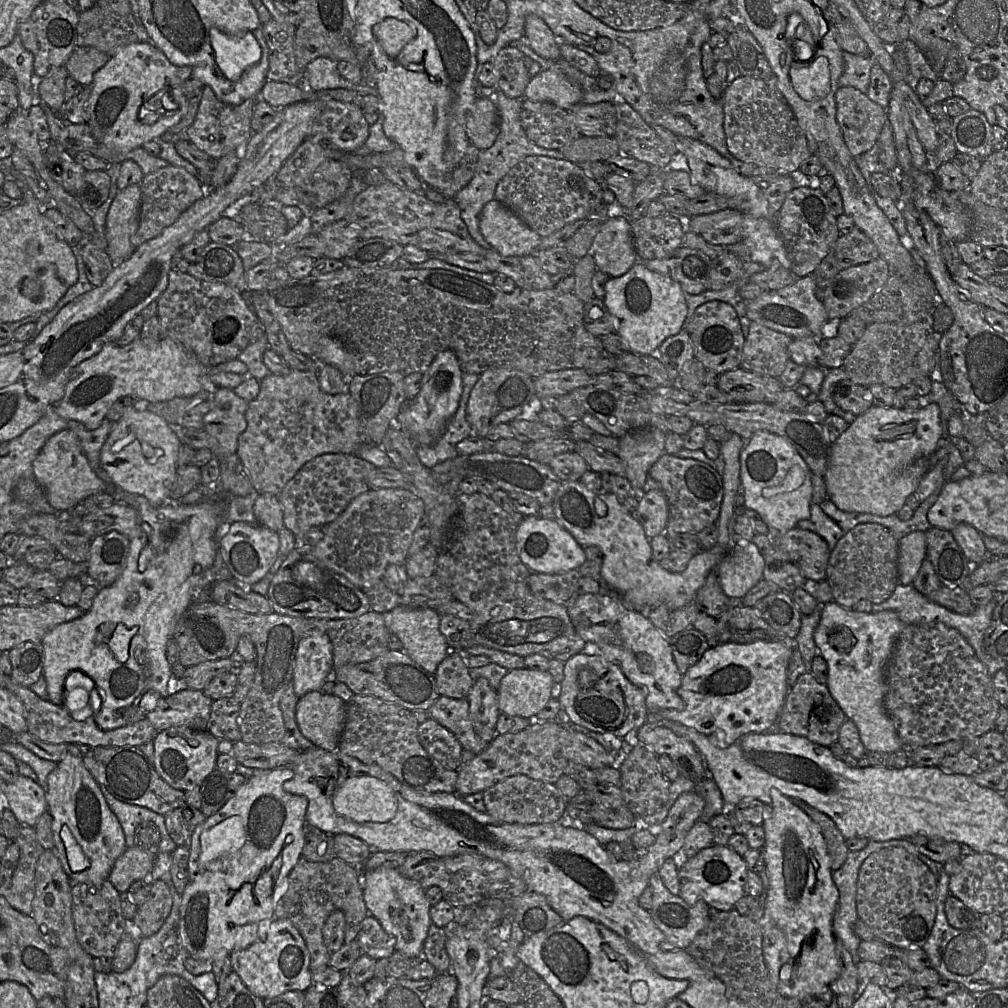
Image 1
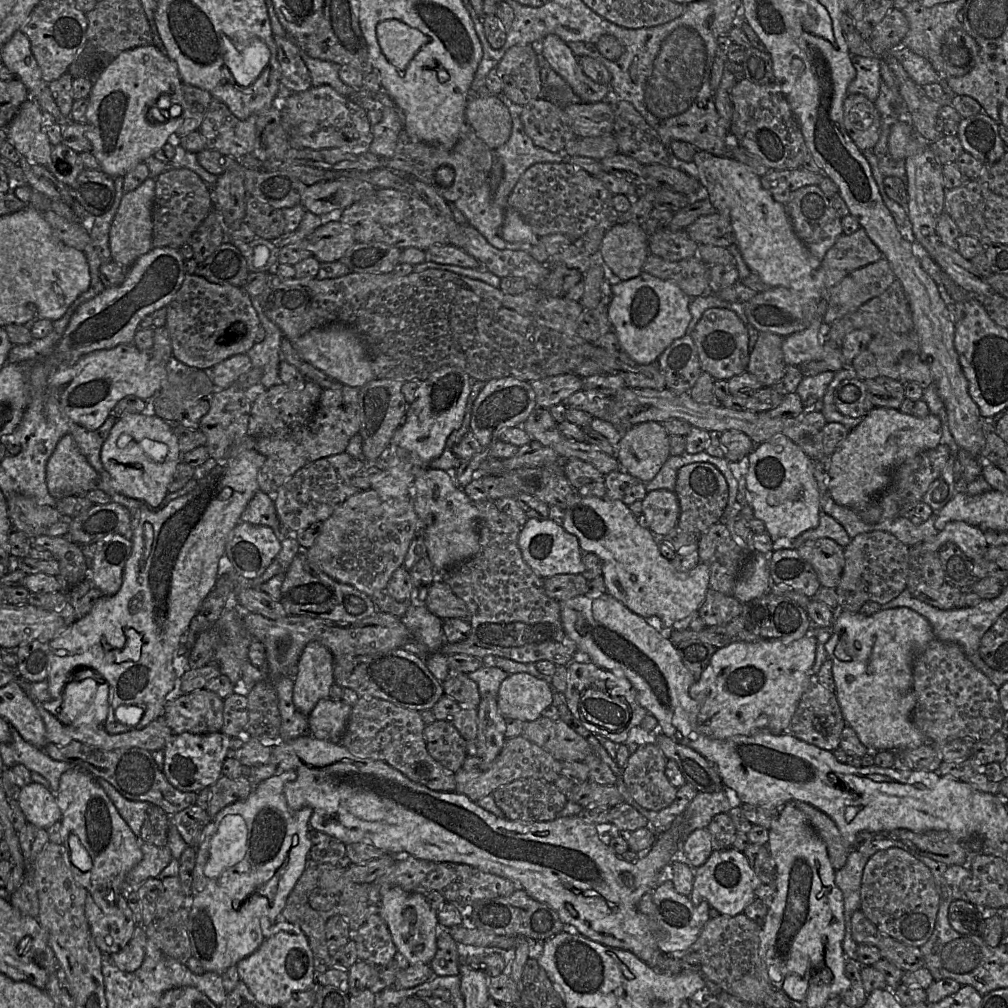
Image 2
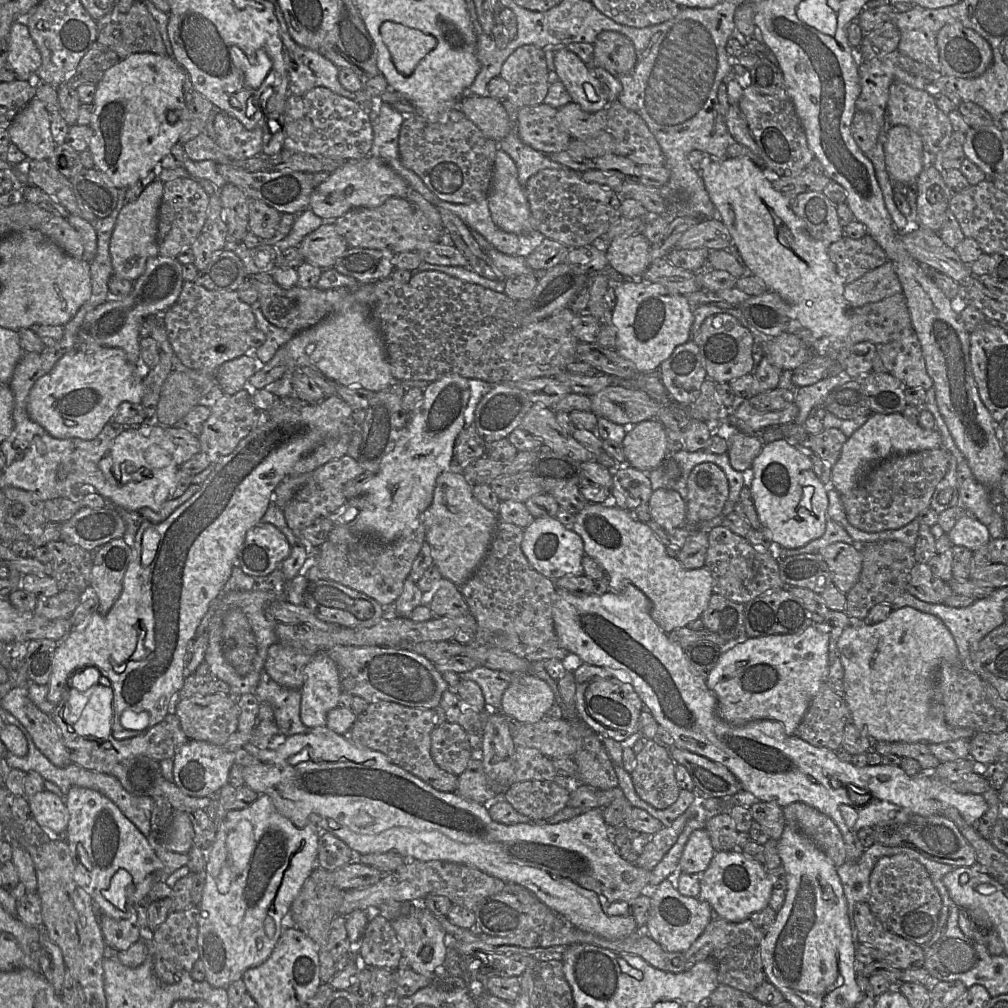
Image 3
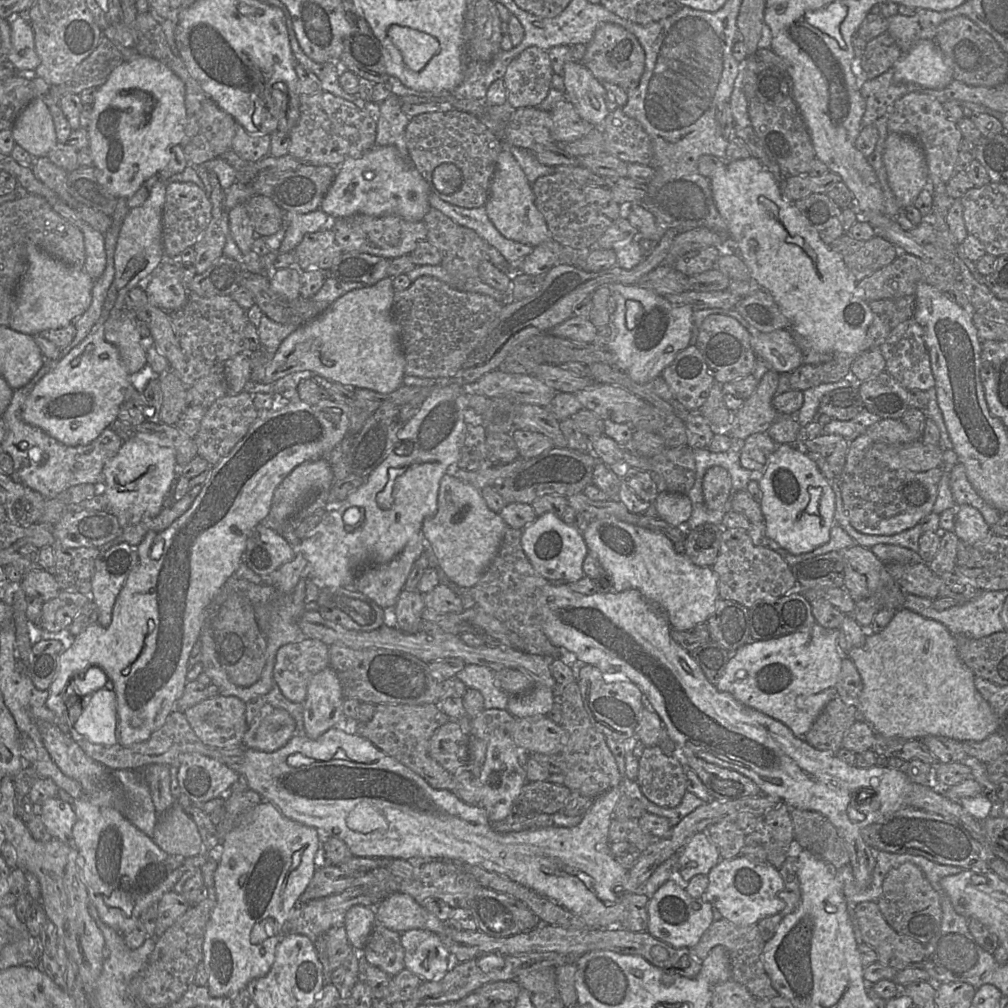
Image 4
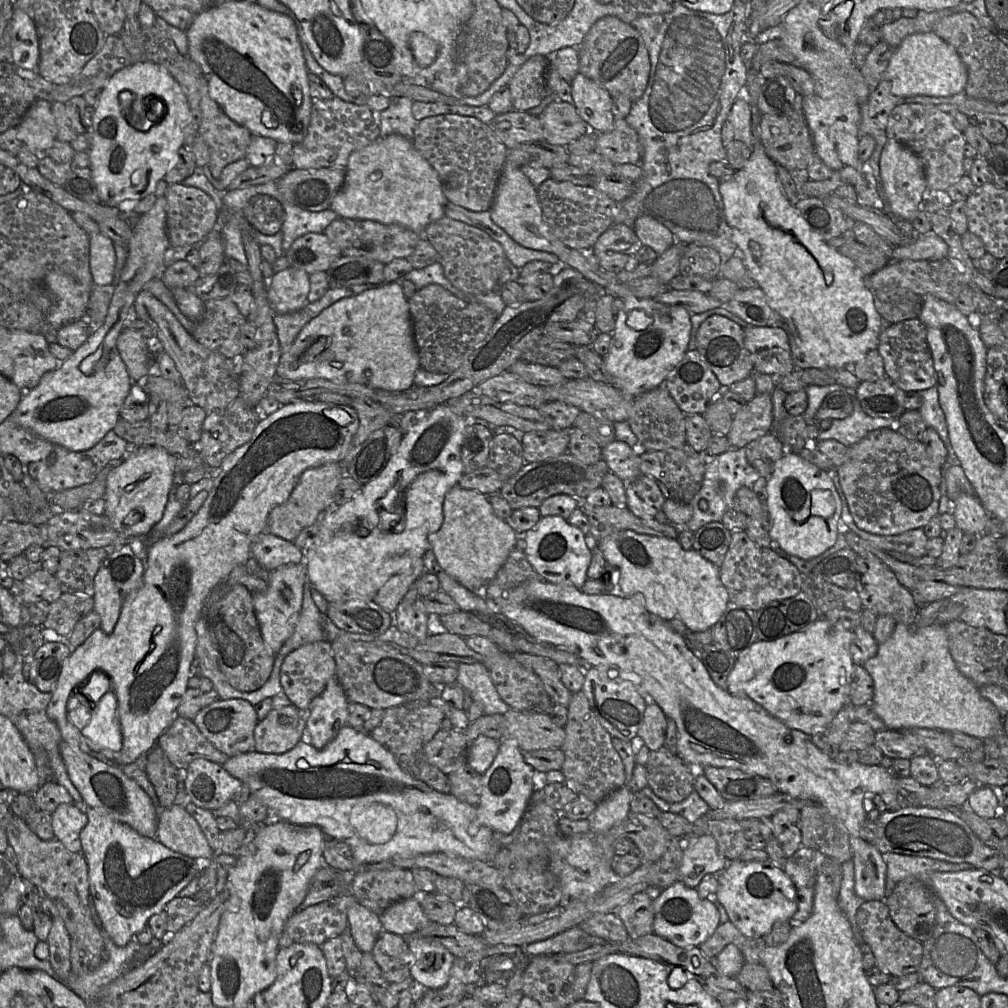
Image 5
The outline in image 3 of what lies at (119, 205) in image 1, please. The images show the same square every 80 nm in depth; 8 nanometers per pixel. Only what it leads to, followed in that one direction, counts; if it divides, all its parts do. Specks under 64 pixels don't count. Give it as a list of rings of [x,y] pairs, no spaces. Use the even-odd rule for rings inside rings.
[[[154,180],[133,202],[127,202],[117,218],[110,242],[114,275],[134,282],[145,270],[147,260],[159,254],[157,246],[158,213],[164,182]]]

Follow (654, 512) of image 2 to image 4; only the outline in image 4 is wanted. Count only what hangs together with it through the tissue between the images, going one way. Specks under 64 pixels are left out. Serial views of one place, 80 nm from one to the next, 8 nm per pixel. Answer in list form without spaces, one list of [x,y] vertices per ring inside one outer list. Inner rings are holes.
[[[665,491],[659,493],[654,504],[658,519],[671,526],[684,527],[692,515],[692,503],[685,494]]]

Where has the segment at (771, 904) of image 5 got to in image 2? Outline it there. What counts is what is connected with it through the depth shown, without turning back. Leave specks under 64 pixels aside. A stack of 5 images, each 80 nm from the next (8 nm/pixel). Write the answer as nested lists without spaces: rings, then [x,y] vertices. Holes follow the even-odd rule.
[[[733,848],[714,850],[702,866],[694,869],[694,883],[689,899],[695,906],[704,901],[720,915],[736,916],[743,914],[744,909],[755,900],[755,890],[760,885],[760,879],[743,852]]]

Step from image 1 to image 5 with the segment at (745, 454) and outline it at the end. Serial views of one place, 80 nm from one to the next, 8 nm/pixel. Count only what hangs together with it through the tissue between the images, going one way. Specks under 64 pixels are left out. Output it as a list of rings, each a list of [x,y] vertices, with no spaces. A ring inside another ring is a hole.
[[[786,452],[773,466],[767,481],[765,504],[769,516],[769,535],[787,554],[803,560],[822,555],[831,548],[840,532],[841,499],[827,471],[804,460],[798,453]]]

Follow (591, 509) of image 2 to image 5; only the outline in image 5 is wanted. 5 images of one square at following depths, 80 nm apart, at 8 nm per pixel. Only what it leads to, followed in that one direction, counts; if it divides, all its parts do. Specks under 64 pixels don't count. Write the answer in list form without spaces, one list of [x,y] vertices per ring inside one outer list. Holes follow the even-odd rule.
[[[622,530],[601,539],[596,546],[617,571],[619,590],[625,595],[642,595],[648,611],[665,621],[678,620],[690,631],[702,632],[719,621],[729,603],[719,567],[693,549],[684,550],[678,538]]]

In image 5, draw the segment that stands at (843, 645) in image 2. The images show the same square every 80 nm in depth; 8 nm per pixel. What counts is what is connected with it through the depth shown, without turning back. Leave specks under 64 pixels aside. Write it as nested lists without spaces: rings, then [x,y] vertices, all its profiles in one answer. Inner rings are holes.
[[[897,623],[891,637],[887,641],[879,644],[877,654],[867,660],[863,664],[863,667],[870,674],[874,683],[874,695],[870,706],[872,707],[873,711],[882,719],[887,729],[902,731],[914,727],[929,728],[943,732],[961,732],[981,740],[989,739],[1003,732],[1003,718],[1000,716],[994,704],[984,698],[980,694],[978,687],[959,671],[950,653],[948,636],[944,625],[934,623],[929,626],[920,627],[916,625]]]

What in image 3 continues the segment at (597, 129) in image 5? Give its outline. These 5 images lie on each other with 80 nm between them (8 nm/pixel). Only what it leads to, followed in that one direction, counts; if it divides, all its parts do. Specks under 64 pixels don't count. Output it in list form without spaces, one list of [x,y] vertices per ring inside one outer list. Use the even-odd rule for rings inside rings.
[[[566,47],[554,53],[555,72],[584,111],[594,113],[608,106],[608,98],[590,67]]]

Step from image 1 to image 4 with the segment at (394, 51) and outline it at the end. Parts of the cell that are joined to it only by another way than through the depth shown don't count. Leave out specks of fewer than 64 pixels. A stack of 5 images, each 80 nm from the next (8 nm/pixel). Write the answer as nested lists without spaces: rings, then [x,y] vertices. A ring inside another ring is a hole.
[[[392,25],[387,34],[402,54],[408,69],[418,72],[438,53],[438,40],[422,31],[401,25]]]

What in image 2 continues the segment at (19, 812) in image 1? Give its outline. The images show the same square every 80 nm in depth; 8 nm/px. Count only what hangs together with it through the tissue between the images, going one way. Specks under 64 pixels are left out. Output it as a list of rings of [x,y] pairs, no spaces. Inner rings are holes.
[[[37,782],[20,788],[17,801],[27,822],[41,829],[48,829],[56,822],[61,822],[62,813],[55,793]]]

